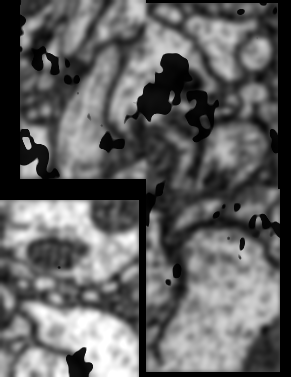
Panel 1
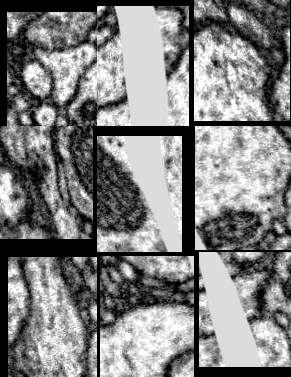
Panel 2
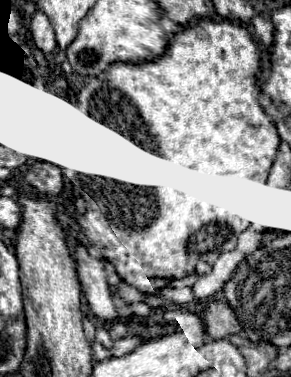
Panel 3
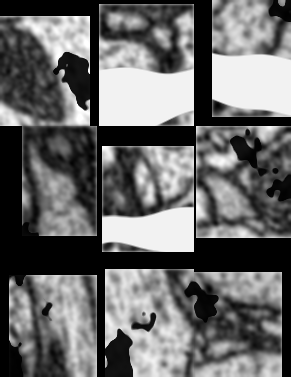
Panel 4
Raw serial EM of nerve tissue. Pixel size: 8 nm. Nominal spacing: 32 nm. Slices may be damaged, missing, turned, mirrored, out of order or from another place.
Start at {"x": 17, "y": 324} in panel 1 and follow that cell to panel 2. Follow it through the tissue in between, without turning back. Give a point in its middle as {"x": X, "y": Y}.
{"x": 274, "y": 299}

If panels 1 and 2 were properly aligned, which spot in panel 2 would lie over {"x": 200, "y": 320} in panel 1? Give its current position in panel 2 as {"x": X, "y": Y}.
{"x": 251, "y": 136}

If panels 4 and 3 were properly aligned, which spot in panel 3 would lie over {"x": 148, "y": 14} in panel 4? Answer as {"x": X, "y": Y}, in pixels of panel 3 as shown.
{"x": 249, "y": 2}

